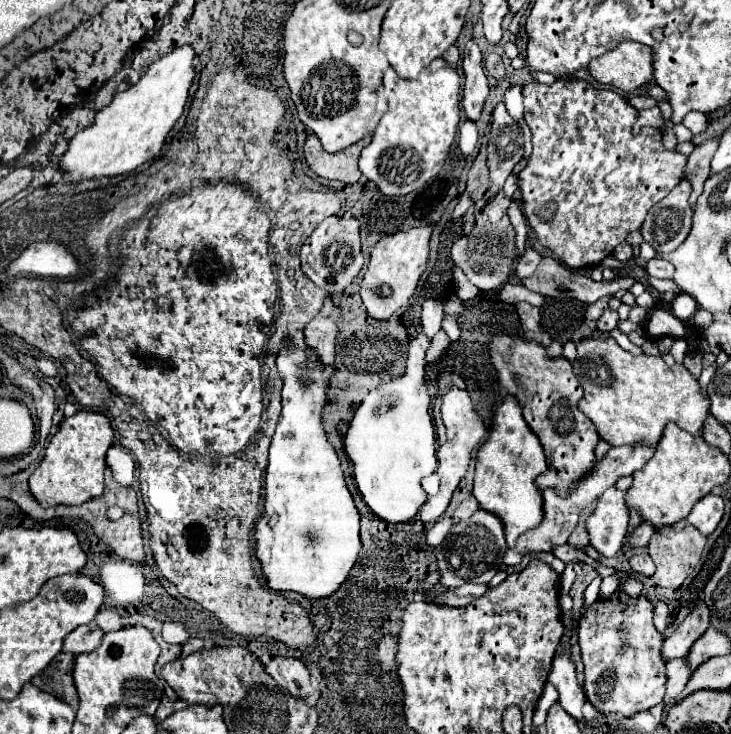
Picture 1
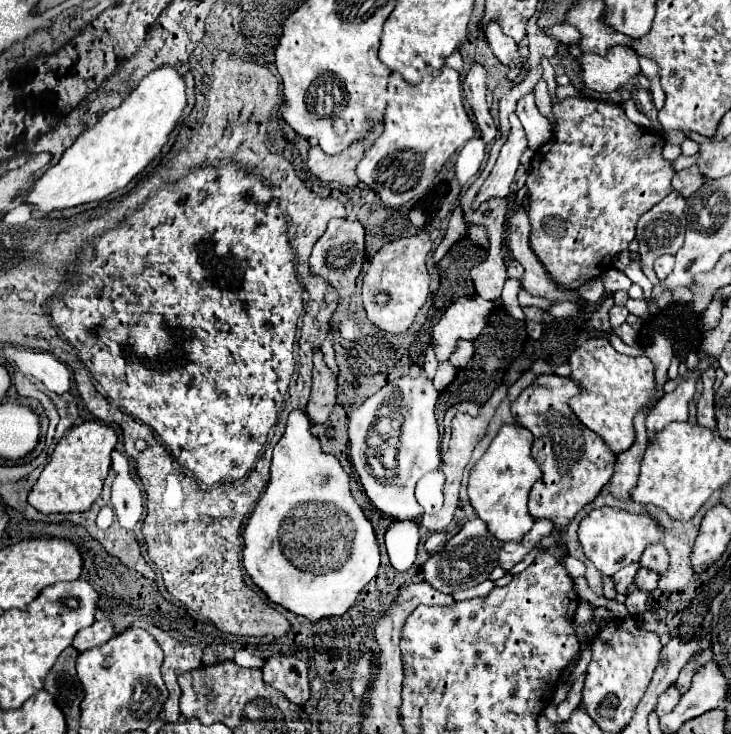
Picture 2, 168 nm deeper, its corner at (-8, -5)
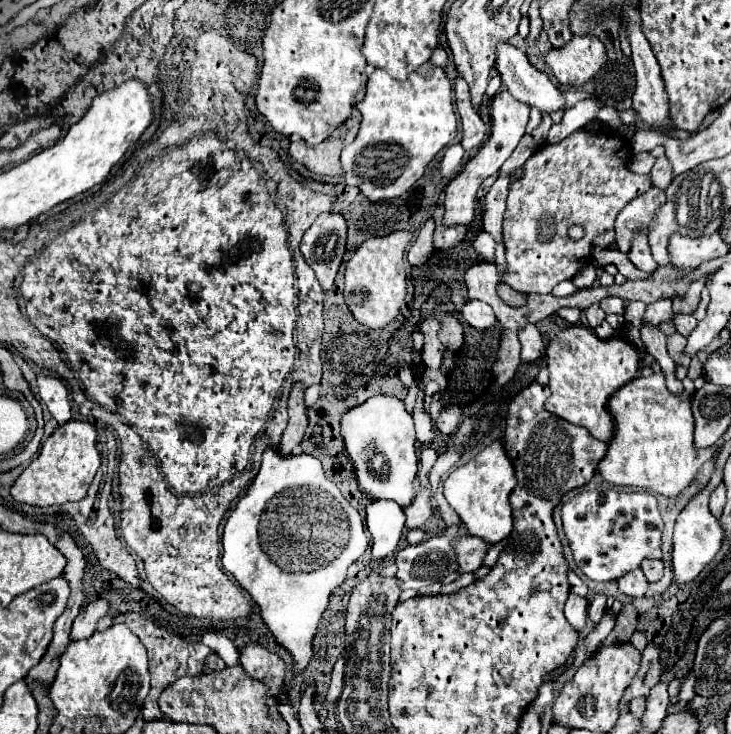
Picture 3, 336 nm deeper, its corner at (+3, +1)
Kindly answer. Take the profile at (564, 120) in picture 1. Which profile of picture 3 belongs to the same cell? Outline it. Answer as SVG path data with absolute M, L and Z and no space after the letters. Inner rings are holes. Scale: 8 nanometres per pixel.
M579 130L557 144L541 146L523 166L523 176L511 182L507 196L507 210L503 216L503 242L505 242L505 274L503 280L523 294L549 294L553 286L563 280L571 280L591 256L591 242L597 234L611 230L617 214L627 202L641 192L647 192L653 184L649 176L633 174L627 164L631 156L631 144L625 138L613 134L591 134ZM579 224L585 230L581 240L567 236L569 226Z

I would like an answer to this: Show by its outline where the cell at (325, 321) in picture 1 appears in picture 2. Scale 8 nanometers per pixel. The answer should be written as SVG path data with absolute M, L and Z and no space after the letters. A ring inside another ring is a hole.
M314 350L314 376L312 376L312 394L310 394L310 402L306 406L312 424L324 422L330 414L330 410L336 404L336 396L338 396L338 382L334 372L326 366L324 362L324 354L322 350Z

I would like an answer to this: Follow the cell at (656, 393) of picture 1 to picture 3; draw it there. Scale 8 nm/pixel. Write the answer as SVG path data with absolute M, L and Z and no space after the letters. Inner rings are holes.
M575 324L561 330L547 346L545 352L549 368L551 396L545 402L545 410L583 426L593 438L609 442L613 438L613 418L607 410L607 400L627 382L639 376L639 352L619 338L597 338L587 326Z

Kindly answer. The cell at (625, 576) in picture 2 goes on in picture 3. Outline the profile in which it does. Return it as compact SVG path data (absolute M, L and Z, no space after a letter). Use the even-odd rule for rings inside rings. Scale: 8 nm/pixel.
M599 594L599 596L595 596L591 600L591 604L589 604L589 618L591 618L593 624L597 624L601 620L601 616L605 614L605 600L607 600L607 596L603 596L603 594Z

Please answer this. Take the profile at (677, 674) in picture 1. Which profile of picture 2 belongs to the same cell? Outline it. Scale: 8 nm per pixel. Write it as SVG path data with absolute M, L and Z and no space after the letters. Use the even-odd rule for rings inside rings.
M672 684L672 686L658 698L658 704L656 704L658 716L664 716L664 714L672 712L678 702L680 702L680 690L678 690L676 684Z

